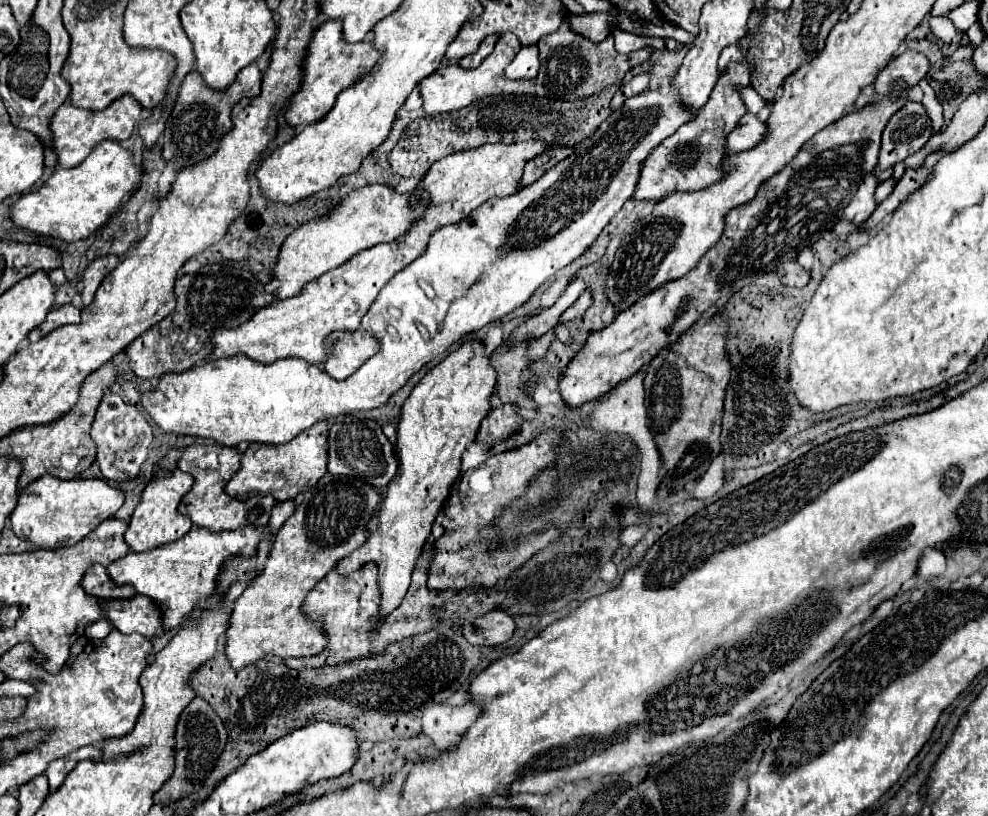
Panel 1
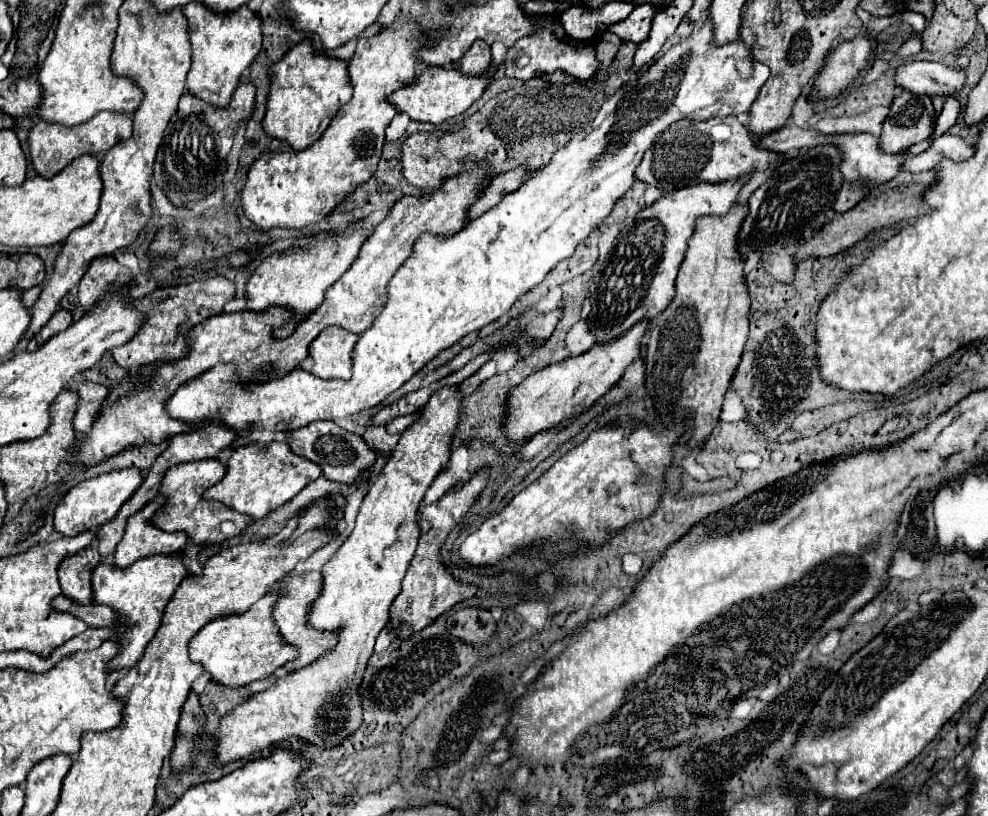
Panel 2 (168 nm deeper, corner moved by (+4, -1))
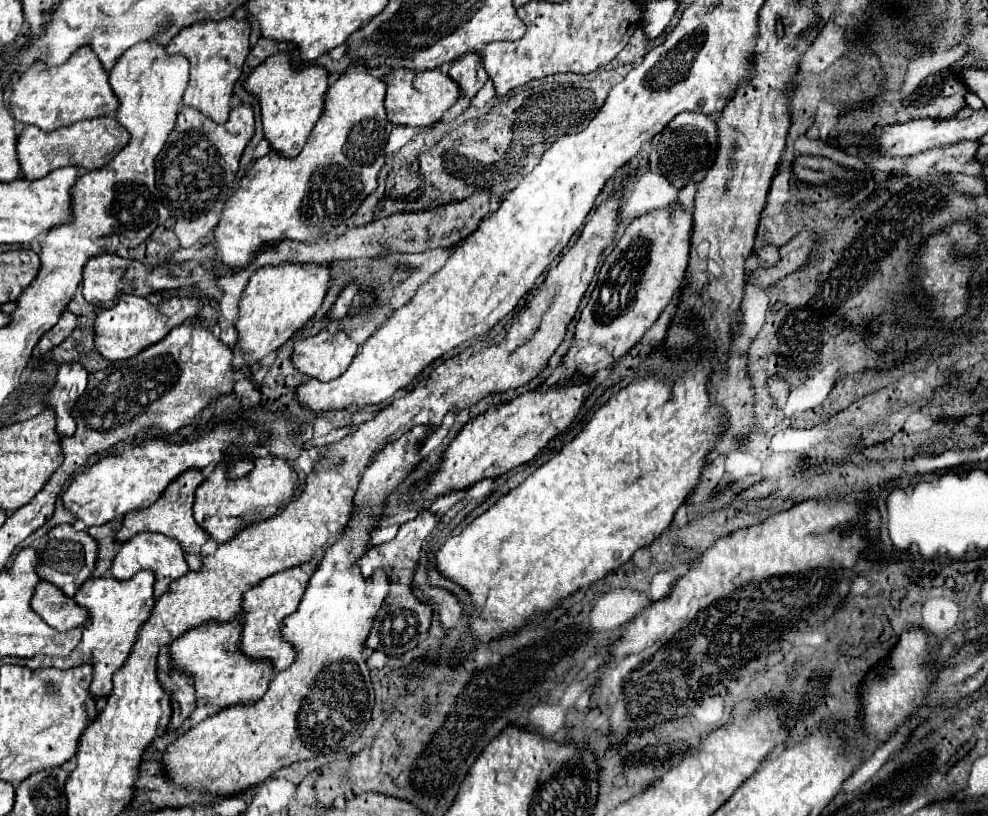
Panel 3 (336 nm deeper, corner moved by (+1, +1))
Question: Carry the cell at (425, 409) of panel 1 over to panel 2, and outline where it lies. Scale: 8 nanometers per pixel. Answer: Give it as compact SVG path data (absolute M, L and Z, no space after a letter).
M444 386L442 390L434 392L430 402L422 410L422 416L402 432L378 480L368 488L368 494L364 496L352 534L344 540L344 544L334 552L330 562L324 564L322 568L320 598L312 602L312 608L308 612L308 624L316 626L316 630L336 630L338 644L322 658L314 660L310 666L304 666L282 678L276 678L270 688L250 696L246 702L236 706L230 714L222 716L220 728L216 734L218 744L214 748L214 758L218 764L224 766L234 760L242 760L256 754L268 756L274 744L290 736L298 736L320 748L334 748L342 744L348 736L352 736L362 724L362 696L358 688L362 684L368 658L372 656L376 636L388 622L388 610L394 598L400 594L400 582L414 556L416 542L420 536L420 528L416 526L420 502L424 498L424 492L430 488L432 480L438 476L438 472L444 468L444 464L450 458L450 444L458 428L460 406L462 406L462 400L458 398L456 388L458 386Z

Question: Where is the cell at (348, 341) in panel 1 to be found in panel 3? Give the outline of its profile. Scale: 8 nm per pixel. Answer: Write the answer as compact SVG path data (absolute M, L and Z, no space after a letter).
M321 330L317 336L297 340L293 348L293 364L303 374L329 382L339 378L351 364L359 344L343 330Z

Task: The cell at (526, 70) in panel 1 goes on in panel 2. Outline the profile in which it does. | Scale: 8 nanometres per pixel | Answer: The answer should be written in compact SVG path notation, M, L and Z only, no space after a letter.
M532 16L530 20L536 22L538 30L534 30L534 34L530 34L530 36L520 38L514 46L508 48L508 54L504 60L504 74L508 78L530 80L540 74L552 74L556 70L570 74L578 80L590 80L596 74L596 70L598 70L596 46L580 46L580 42L576 42L564 34L564 28L560 22L552 22L552 16L550 18Z

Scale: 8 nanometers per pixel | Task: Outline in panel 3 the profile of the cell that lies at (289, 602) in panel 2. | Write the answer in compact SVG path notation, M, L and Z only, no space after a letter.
M291 568L285 572L279 572L277 576L269 576L261 580L261 584L255 584L249 592L245 592L245 604L243 604L243 636L241 636L241 648L251 658L265 658L273 660L275 670L289 668L295 658L297 650L283 638L281 624L283 620L293 614L299 606L299 600L309 584L309 572L303 568Z

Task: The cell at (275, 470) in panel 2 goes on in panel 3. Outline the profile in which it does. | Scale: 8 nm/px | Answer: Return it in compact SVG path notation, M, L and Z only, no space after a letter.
M271 454L253 458L253 464L255 464L253 472L249 472L247 476L229 478L227 476L229 464L221 462L195 492L195 506L193 506L195 520L217 542L227 542L233 536L237 536L237 532L241 532L243 528L275 516L275 512L279 512L293 500L301 484L297 472L285 460L273 458Z

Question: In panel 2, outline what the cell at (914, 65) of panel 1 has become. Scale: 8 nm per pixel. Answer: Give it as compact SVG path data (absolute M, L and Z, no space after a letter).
M906 62L896 72L900 88L914 94L930 96L956 96L966 84L966 74L960 68L950 68L940 62Z

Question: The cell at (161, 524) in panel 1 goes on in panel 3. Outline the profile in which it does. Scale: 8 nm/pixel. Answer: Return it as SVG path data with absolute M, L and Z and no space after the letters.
M141 532L121 544L121 550L117 550L117 556L111 564L111 574L117 580L121 580L121 578L131 578L139 570L153 570L155 572L155 576L157 576L155 592L157 592L157 596L161 596L161 594L169 592L171 582L175 582L177 578L181 578L189 572L189 566L185 562L185 552L181 550L181 544L177 540L173 540L165 534L157 534L157 532Z

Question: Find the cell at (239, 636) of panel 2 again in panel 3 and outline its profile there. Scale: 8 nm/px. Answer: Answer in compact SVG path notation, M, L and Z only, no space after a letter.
M241 620L231 622L207 622L185 634L181 634L171 644L171 658L175 668L185 670L195 680L197 700L205 700L207 704L233 706L239 702L259 700L275 674L273 664L265 658L249 658L241 650Z

